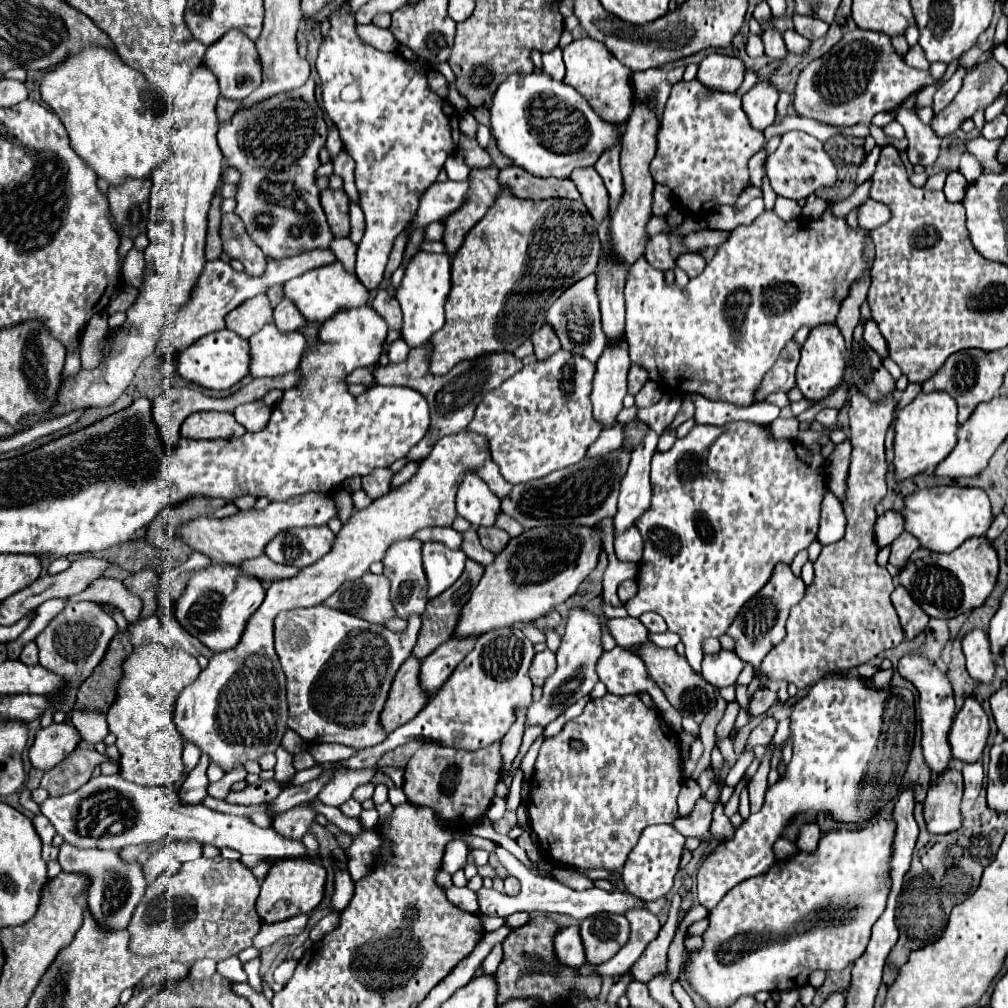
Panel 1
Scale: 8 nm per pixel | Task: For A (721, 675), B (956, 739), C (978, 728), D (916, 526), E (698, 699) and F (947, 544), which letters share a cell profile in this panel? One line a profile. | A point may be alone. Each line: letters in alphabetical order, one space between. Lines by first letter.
A
B C
D F
E

